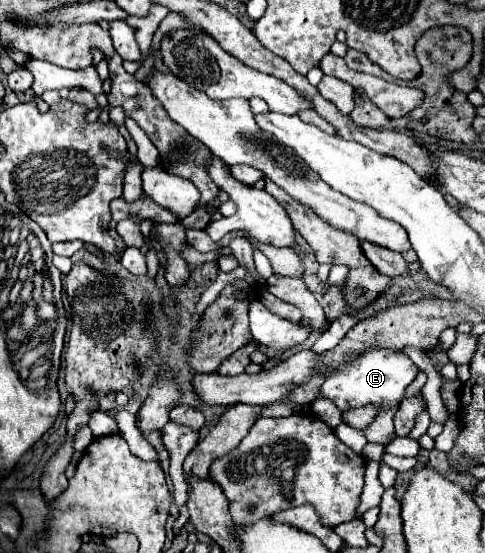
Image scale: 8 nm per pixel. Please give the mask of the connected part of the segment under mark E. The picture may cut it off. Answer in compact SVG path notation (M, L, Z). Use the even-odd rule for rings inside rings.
M369 350L355 362L341 368L339 372L333 372L321 386L319 396L333 400L339 406L339 410L359 408L369 402L377 402L379 410L385 410L389 404L403 400L405 388L413 382L415 374L417 366L411 362L409 356L389 350Z

